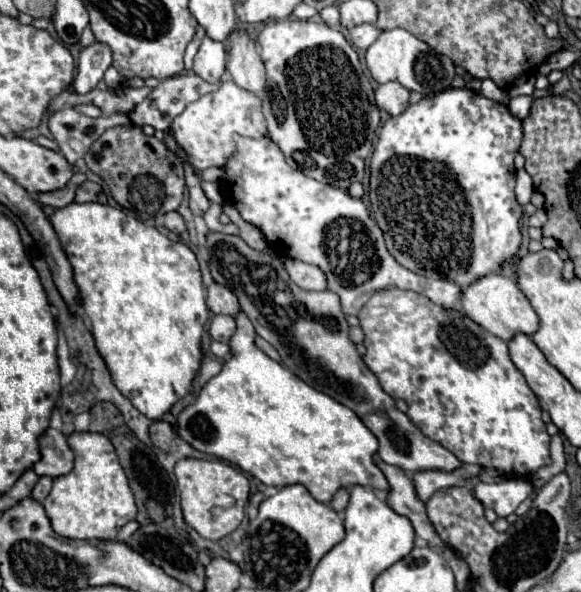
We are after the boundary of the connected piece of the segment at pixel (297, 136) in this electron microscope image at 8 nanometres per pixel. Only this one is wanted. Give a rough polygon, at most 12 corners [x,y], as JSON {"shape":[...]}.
{"shape":[[268,22],[268,138],[306,176],[364,178],[380,116],[356,50]]}

